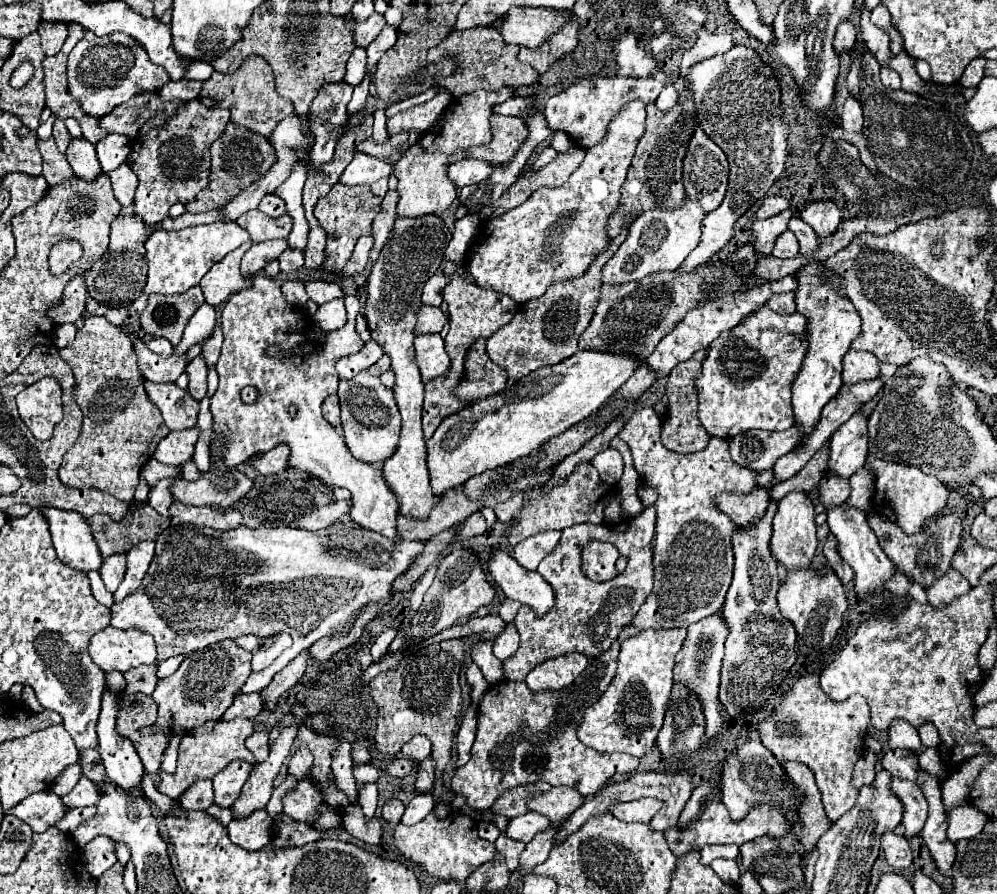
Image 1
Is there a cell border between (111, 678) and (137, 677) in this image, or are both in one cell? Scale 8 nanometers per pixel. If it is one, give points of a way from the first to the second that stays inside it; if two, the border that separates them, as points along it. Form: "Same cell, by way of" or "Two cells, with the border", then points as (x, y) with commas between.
Two cells, with the border (123, 693), (127, 686), (127, 681), (124, 677), (124, 672)

